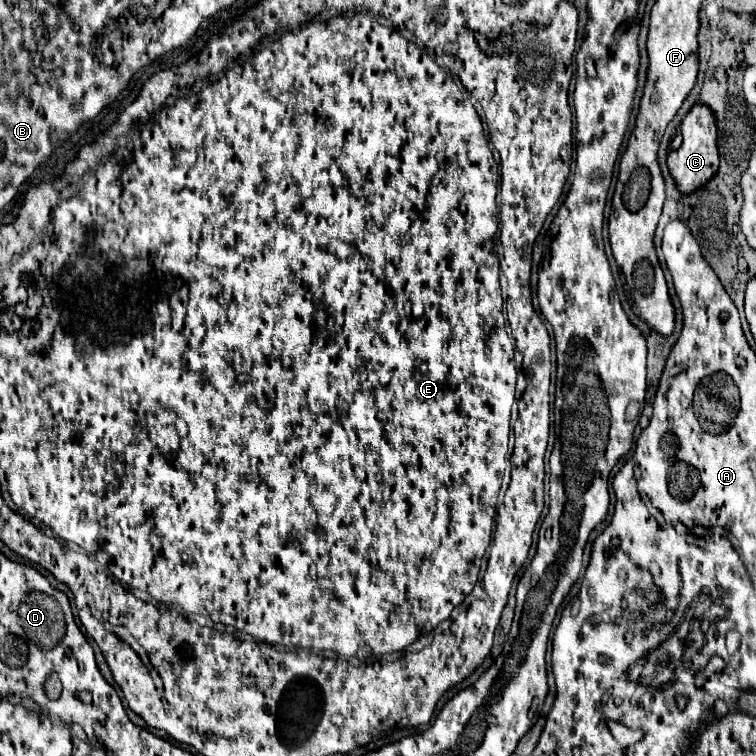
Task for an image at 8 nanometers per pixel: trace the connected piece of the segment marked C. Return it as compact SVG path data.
M694 105L690 113L684 117L680 123L680 133L682 133L682 145L676 151L668 153L668 169L670 175L682 195L690 195L696 189L704 187L718 171L720 165L720 155L718 155L718 145L716 145L716 121L712 111L706 105Z

